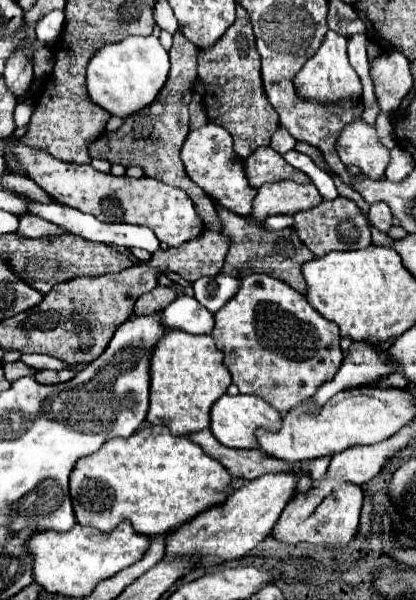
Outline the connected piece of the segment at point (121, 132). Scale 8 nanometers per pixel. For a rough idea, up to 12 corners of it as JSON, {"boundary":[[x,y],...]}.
{"boundary":[[177,30],[149,108],[89,146],[189,194],[209,230],[213,200],[181,162],[199,48]]}

